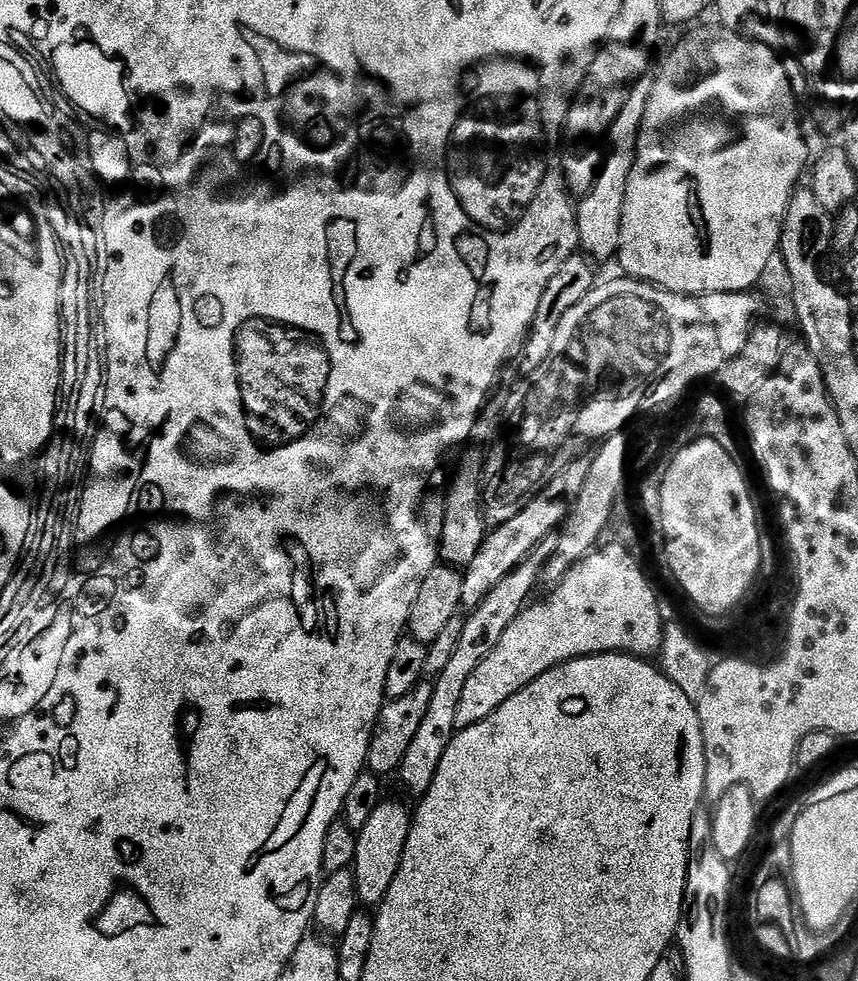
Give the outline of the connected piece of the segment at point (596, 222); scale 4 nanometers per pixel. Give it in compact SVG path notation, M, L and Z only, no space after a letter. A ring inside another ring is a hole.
M645 78L628 88L626 106L618 110L618 118L610 126L606 137L606 151L594 186L579 201L576 210L579 251L593 261L608 260L620 251L620 227L622 210L626 202L626 186L630 182L630 170L634 170L638 134L642 130L642 118L646 114L646 102L650 102L652 80Z

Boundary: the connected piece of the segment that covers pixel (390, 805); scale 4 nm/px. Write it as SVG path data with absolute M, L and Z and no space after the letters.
M381 799L378 810L370 814L366 826L356 838L356 898L361 905L379 904L386 898L386 890L394 883L394 874L398 874L398 866L402 862L402 854L406 846L406 838L410 838L413 813L404 804L396 800Z

